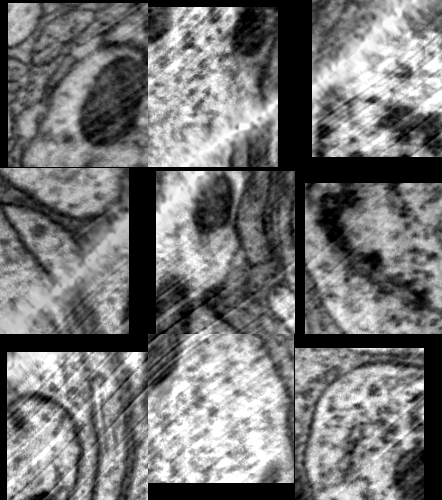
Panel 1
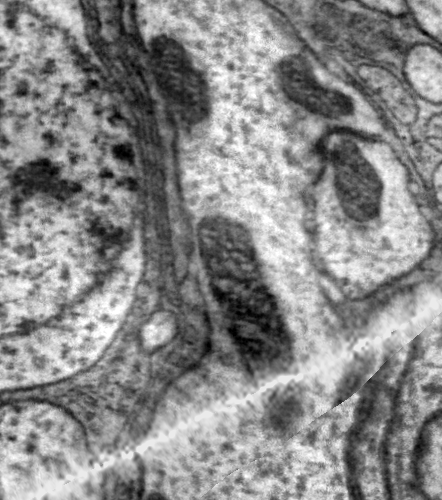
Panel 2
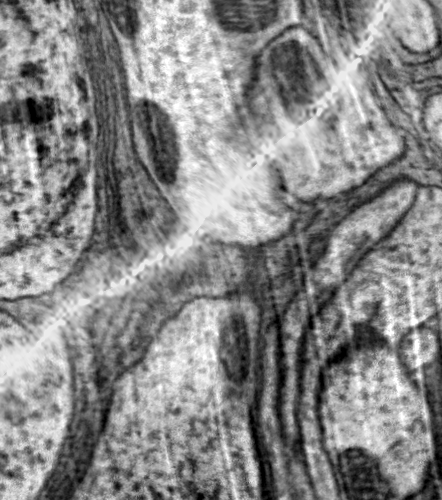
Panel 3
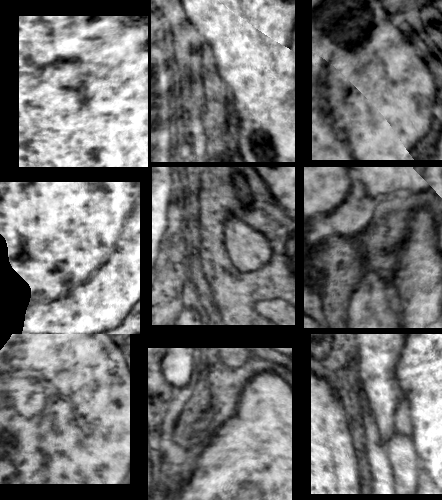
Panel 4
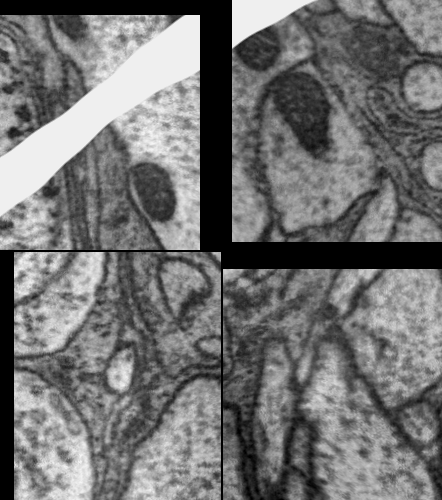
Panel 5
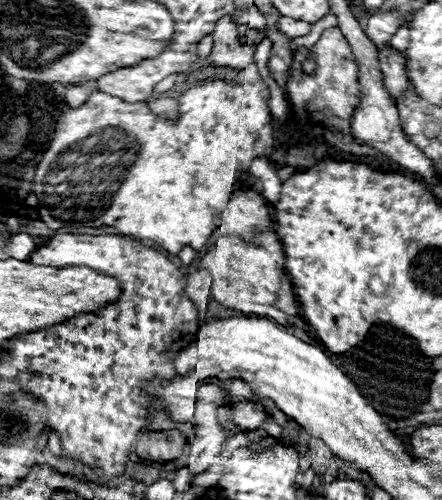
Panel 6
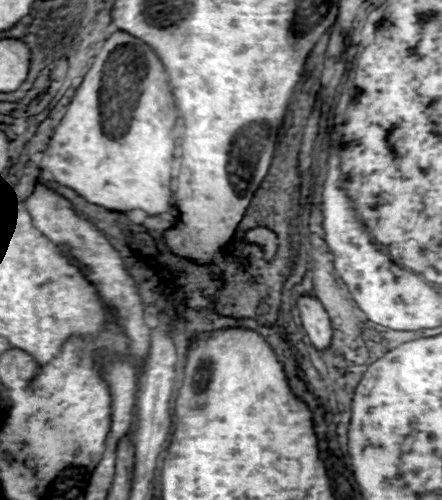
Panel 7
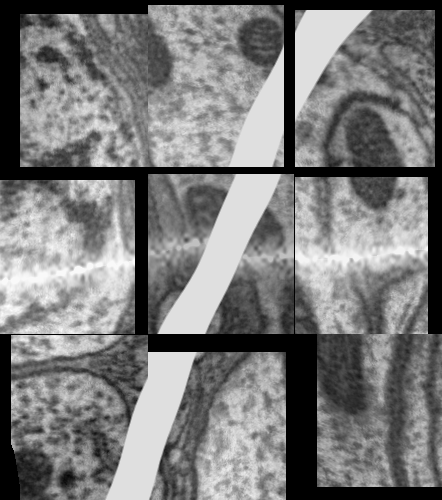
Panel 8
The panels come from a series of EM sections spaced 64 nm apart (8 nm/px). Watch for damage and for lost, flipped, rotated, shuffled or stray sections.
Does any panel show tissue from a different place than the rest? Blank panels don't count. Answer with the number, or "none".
6

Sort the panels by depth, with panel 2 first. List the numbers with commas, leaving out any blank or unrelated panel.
2, 8, 1, 3, 7, 5, 4

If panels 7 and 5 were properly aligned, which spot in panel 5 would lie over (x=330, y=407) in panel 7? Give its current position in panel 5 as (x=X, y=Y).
(x=110, y=440)

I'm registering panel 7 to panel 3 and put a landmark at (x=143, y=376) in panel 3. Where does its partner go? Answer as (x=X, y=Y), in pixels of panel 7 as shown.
(x=292, y=403)

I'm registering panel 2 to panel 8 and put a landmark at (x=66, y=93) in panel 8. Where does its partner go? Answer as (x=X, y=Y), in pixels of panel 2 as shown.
(x=59, y=106)

